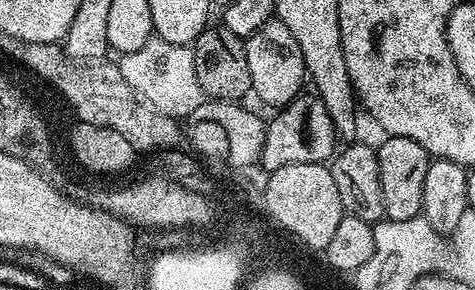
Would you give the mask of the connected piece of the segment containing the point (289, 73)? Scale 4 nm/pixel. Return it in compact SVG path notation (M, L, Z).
M272 18L246 37L245 58L249 62L251 92L261 103L272 104L272 109L278 110L300 95L302 88L299 87L305 81L307 67L301 46L297 46L297 38L293 38L293 33L289 31L289 26L285 26L285 22Z

